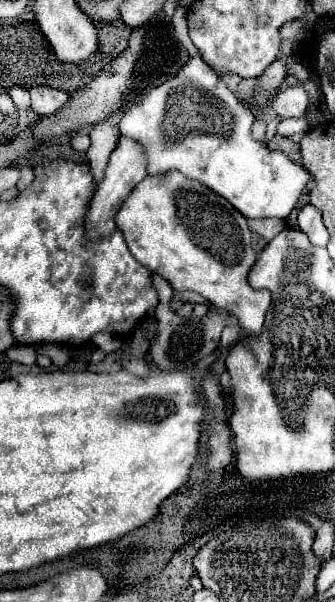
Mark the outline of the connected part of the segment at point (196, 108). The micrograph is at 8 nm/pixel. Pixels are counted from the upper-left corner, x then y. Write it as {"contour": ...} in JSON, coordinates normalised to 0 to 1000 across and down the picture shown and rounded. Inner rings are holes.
{"contour":[[[564,95],[522,128],[451,148],[427,168],[397,174],[367,191],[355,214],[367,224],[385,224],[433,241],[445,291],[481,291],[528,281],[570,297],[594,297],[642,321],[672,324],[672,331],[737,364],[857,364],[922,304],[922,284],[904,274],[875,271],[851,254],[809,251],[797,241],[749,231],[755,201],[755,188],[707,168],[707,161],[678,148],[660,128],[600,95]]]}

